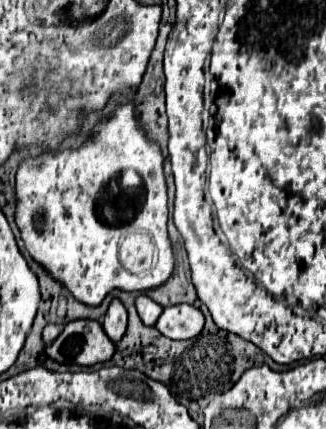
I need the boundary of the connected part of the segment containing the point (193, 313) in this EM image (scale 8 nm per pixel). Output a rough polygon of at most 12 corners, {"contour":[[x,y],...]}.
{"contour":[[191,304],[163,308],[155,328],[171,340],[203,330],[203,312]]}

